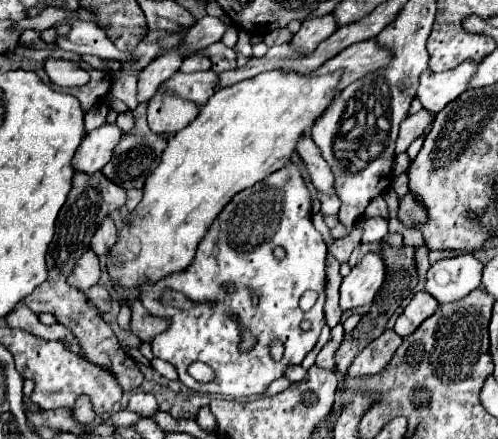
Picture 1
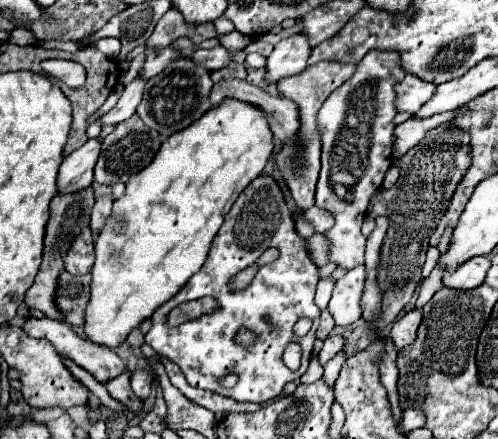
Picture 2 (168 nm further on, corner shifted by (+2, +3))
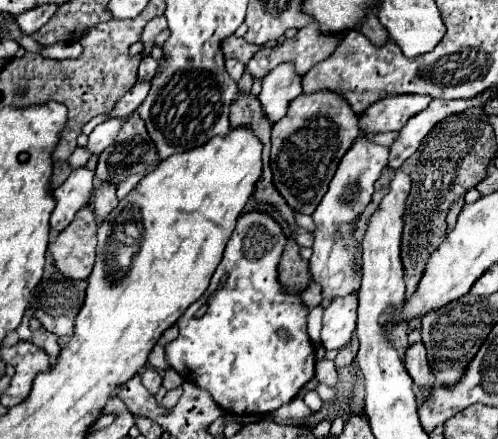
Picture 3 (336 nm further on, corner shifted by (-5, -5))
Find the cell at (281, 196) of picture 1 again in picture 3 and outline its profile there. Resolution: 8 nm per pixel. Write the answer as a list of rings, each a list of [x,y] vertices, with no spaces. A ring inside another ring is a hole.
[[[250,210],[240,214],[236,230],[226,244],[224,258],[216,268],[206,292],[188,306],[188,310],[178,318],[176,326],[180,334],[166,346],[166,362],[188,382],[204,388],[212,394],[216,404],[230,414],[264,414],[290,402],[300,388],[314,378],[316,350],[308,336],[308,312],[310,308],[302,302],[302,292],[286,292],[286,286],[278,276],[278,262],[286,248],[286,234],[282,226],[262,210]],[[206,304],[206,314],[196,318],[200,306]],[[286,328],[292,338],[286,342],[278,338],[278,330]]]

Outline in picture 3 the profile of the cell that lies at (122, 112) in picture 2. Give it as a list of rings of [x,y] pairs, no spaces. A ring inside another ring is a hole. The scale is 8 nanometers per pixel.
[[[120,116],[120,118],[110,118],[94,128],[94,132],[88,136],[88,150],[92,154],[100,154],[106,146],[110,146],[120,132],[120,128],[130,120],[130,116]]]

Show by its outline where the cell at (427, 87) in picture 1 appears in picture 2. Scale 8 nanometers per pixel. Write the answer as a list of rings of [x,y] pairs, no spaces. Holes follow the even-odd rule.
[[[407,74],[395,88],[395,108],[397,112],[409,112],[415,114],[435,92],[437,86],[423,82],[421,78]]]

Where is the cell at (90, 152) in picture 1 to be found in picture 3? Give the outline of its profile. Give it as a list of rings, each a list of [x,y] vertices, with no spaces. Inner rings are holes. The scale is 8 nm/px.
[[[86,166],[72,170],[66,182],[54,190],[54,196],[56,208],[50,216],[50,226],[56,232],[62,232],[64,226],[72,222],[74,214],[90,204],[90,198],[94,196],[94,172]]]

